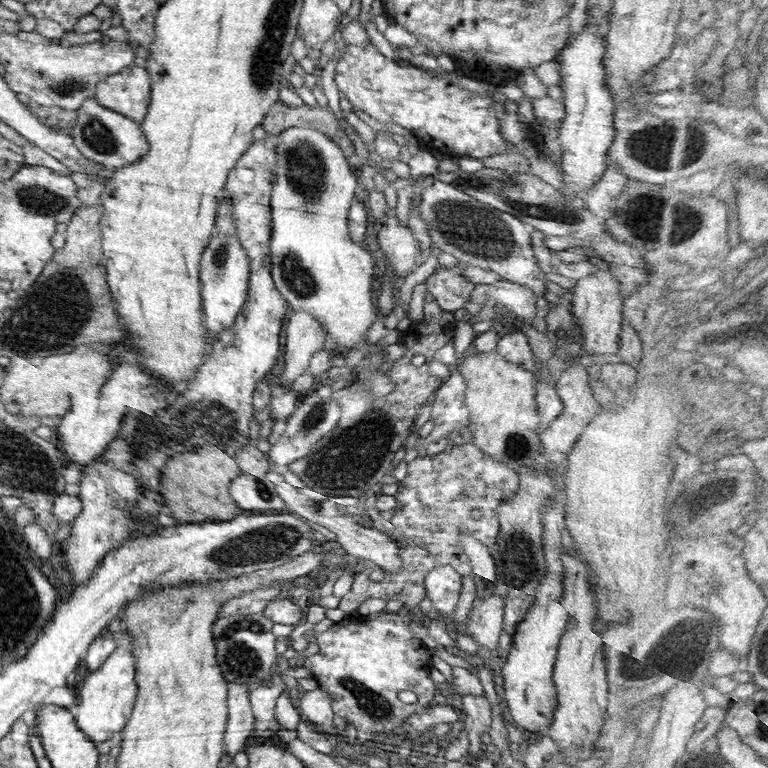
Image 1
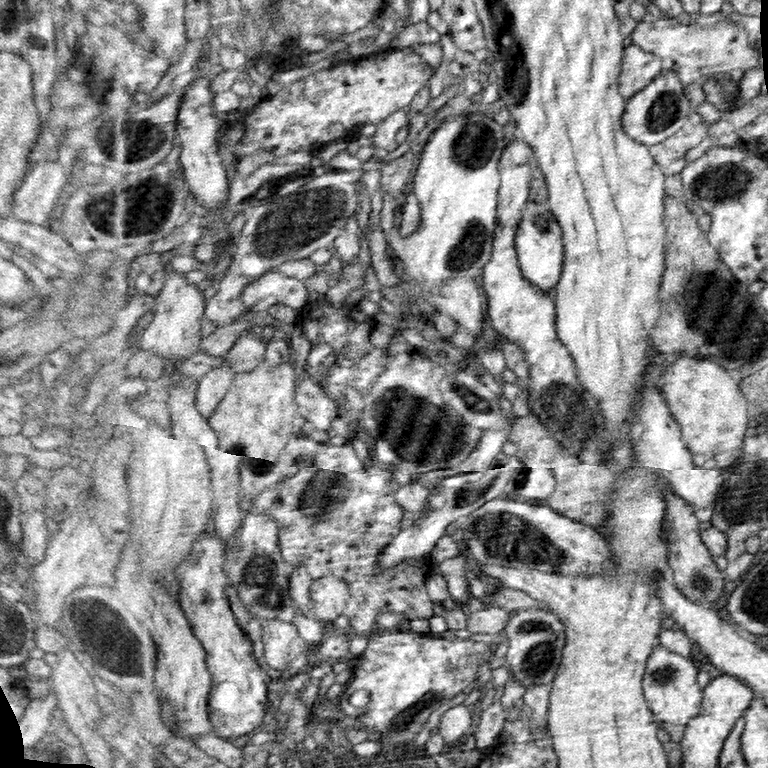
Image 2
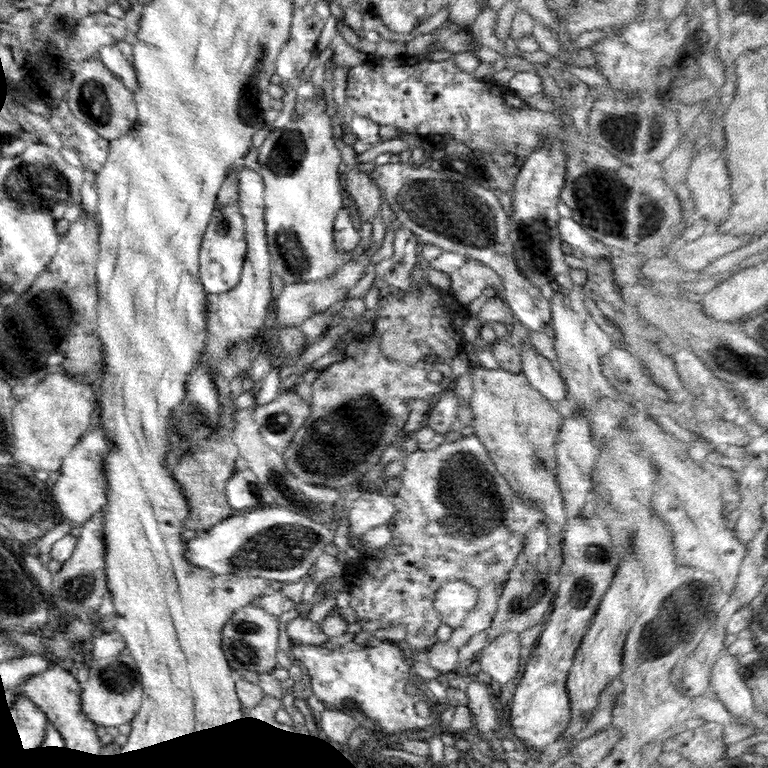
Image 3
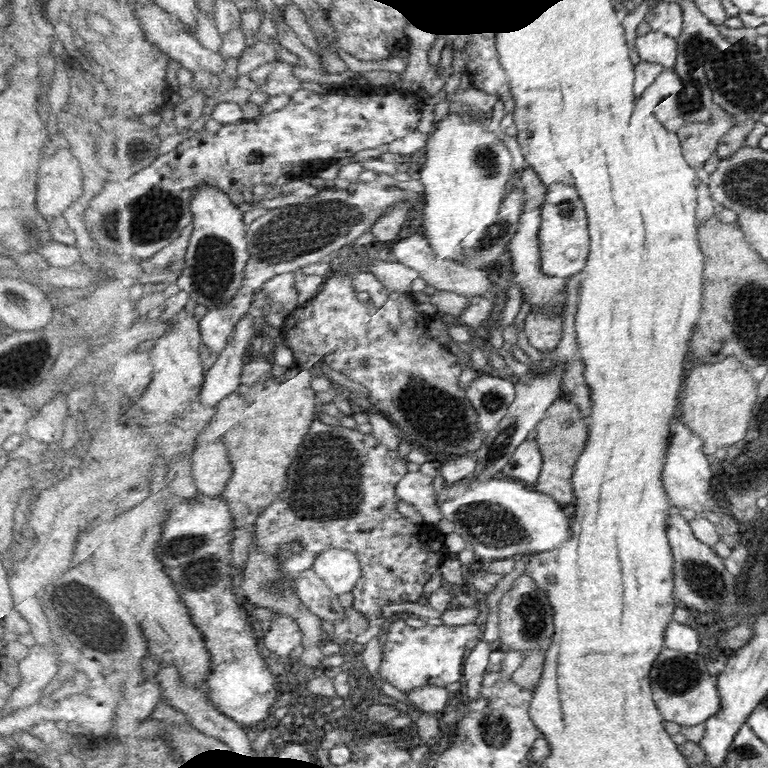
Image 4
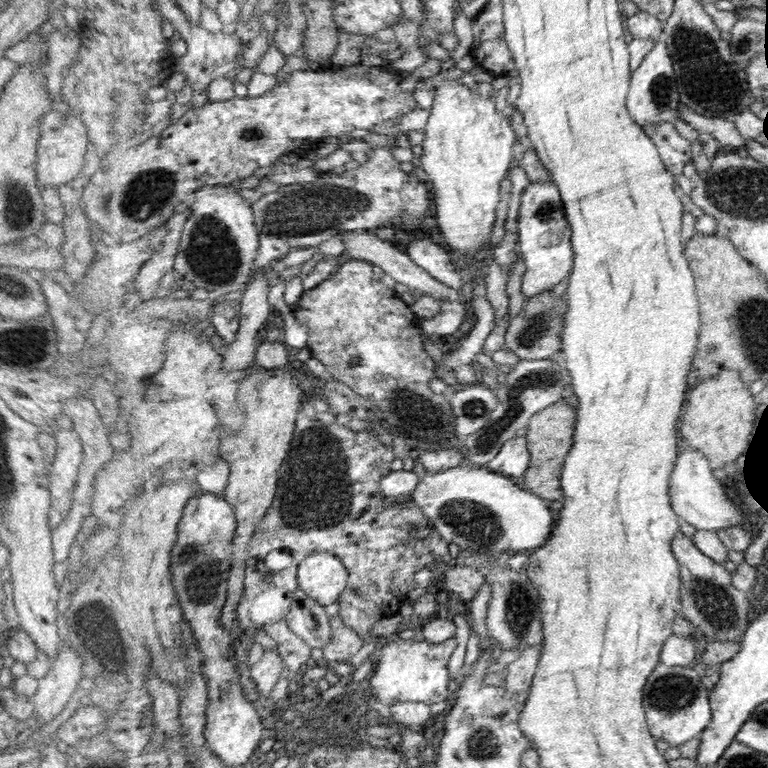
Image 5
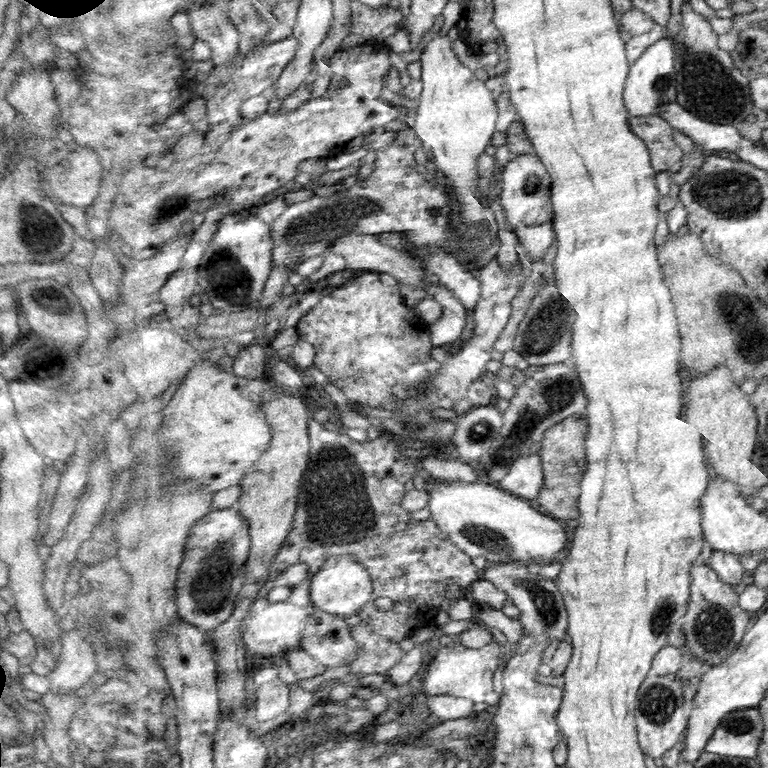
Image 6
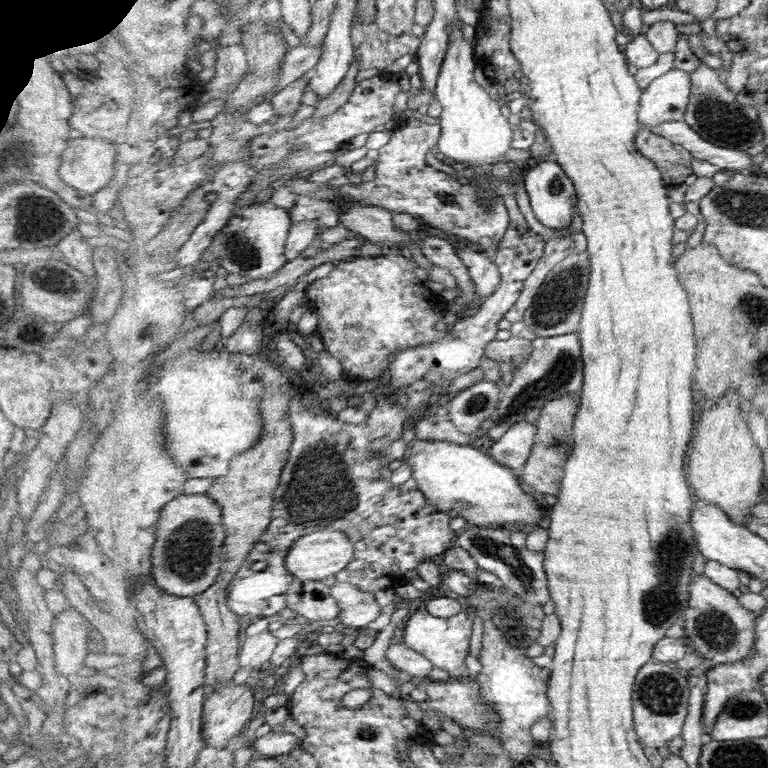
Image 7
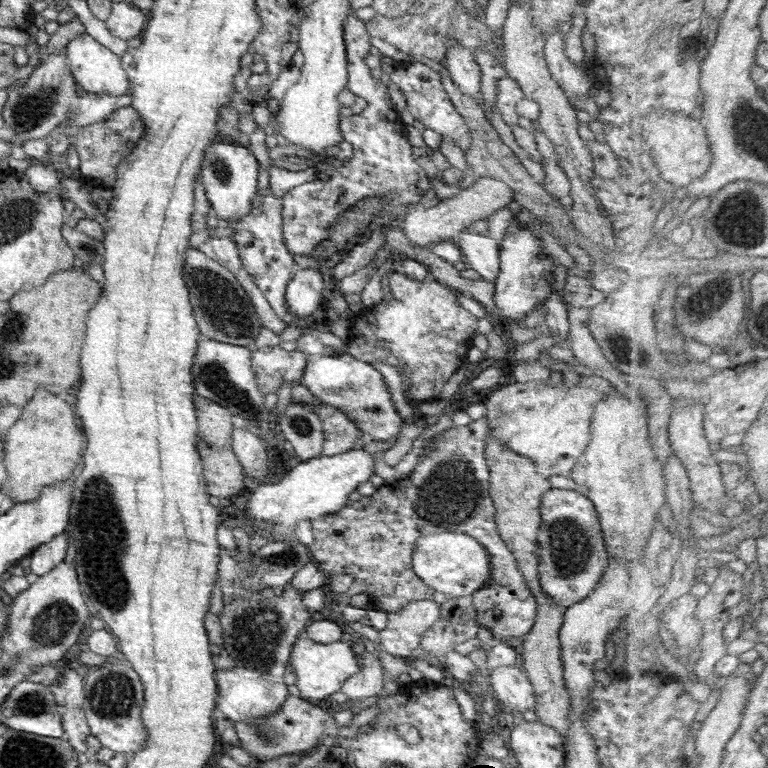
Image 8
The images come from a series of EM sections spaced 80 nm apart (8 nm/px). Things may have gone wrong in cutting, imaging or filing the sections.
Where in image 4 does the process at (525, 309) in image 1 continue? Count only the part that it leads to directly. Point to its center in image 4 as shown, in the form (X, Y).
(281, 290)

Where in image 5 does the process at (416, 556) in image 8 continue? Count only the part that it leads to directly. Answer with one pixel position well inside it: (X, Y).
(326, 578)

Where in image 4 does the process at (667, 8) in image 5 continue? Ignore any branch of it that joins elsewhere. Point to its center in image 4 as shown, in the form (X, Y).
(669, 17)

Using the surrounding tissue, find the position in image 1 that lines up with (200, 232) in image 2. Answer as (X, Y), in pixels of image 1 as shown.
(576, 240)

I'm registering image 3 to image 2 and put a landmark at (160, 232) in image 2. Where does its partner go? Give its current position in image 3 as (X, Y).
(591, 231)

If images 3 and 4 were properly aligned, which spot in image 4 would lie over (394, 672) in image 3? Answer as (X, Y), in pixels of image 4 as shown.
(386, 643)

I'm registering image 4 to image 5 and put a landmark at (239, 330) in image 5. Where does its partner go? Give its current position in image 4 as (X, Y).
(227, 352)

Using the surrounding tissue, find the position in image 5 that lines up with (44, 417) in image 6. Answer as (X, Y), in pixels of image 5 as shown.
(30, 393)

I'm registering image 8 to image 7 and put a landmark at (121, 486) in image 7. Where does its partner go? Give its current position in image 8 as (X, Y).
(631, 489)

